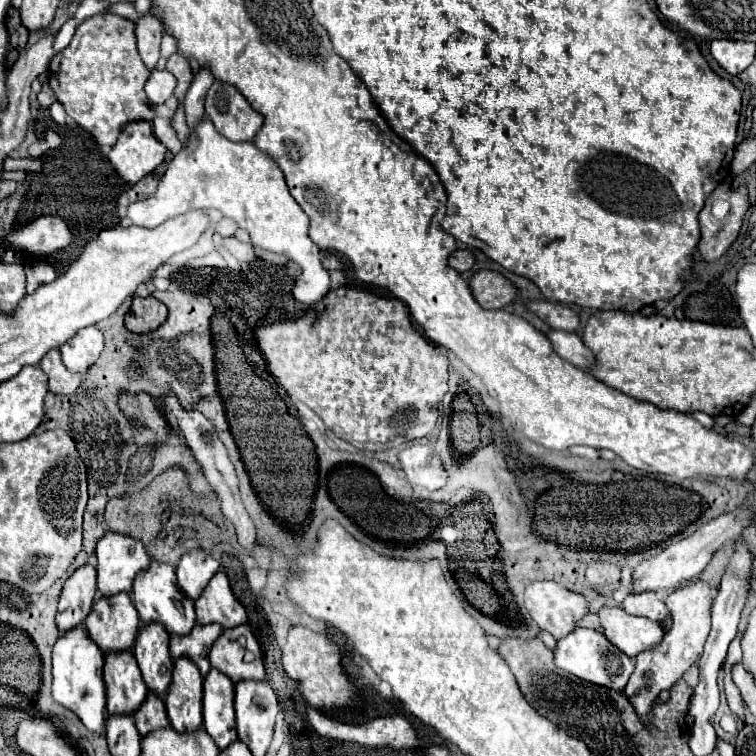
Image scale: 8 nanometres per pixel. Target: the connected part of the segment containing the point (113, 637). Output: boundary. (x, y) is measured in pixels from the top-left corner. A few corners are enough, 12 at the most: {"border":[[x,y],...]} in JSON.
{"border":[[130,594],[100,596],[84,624],[100,650],[132,650]]}

